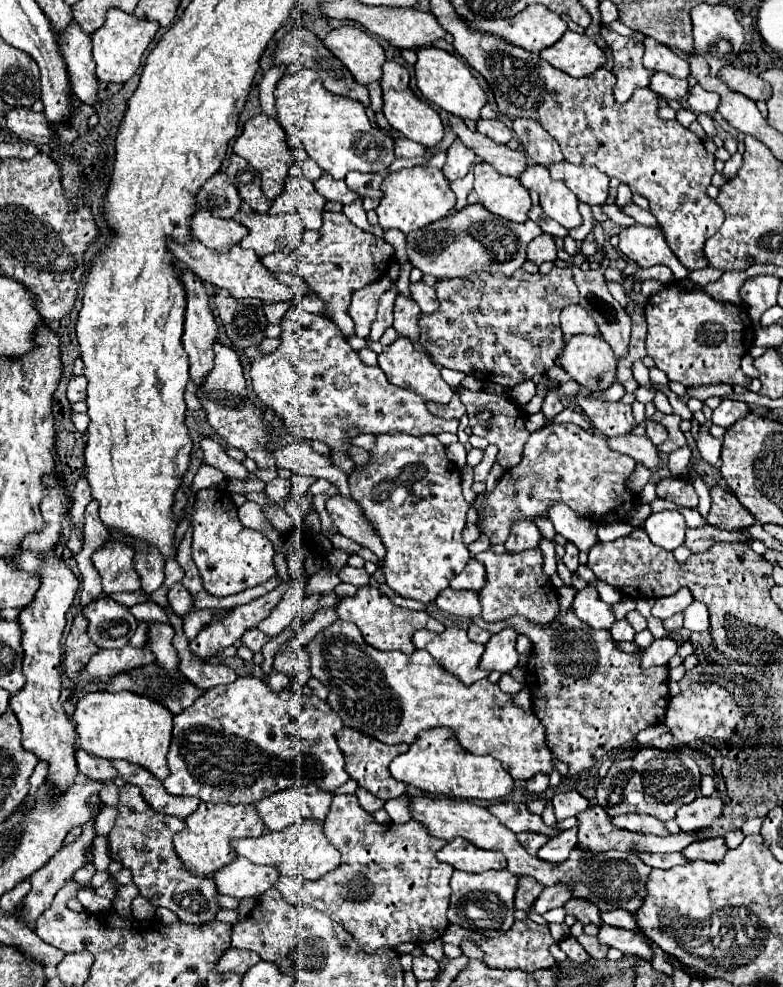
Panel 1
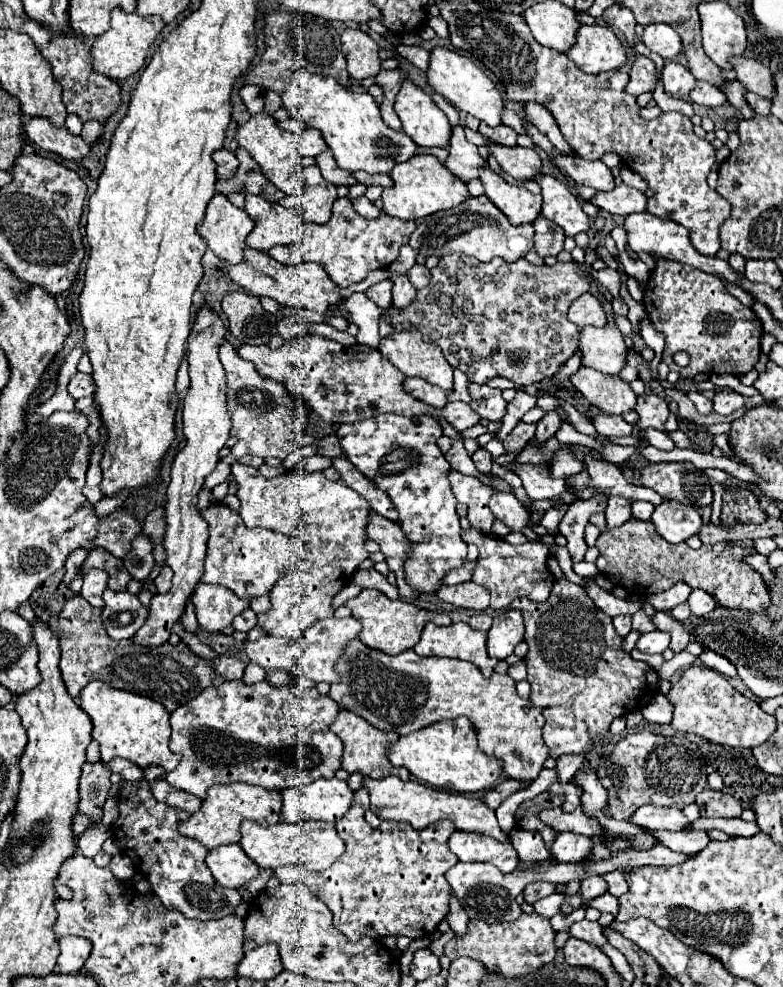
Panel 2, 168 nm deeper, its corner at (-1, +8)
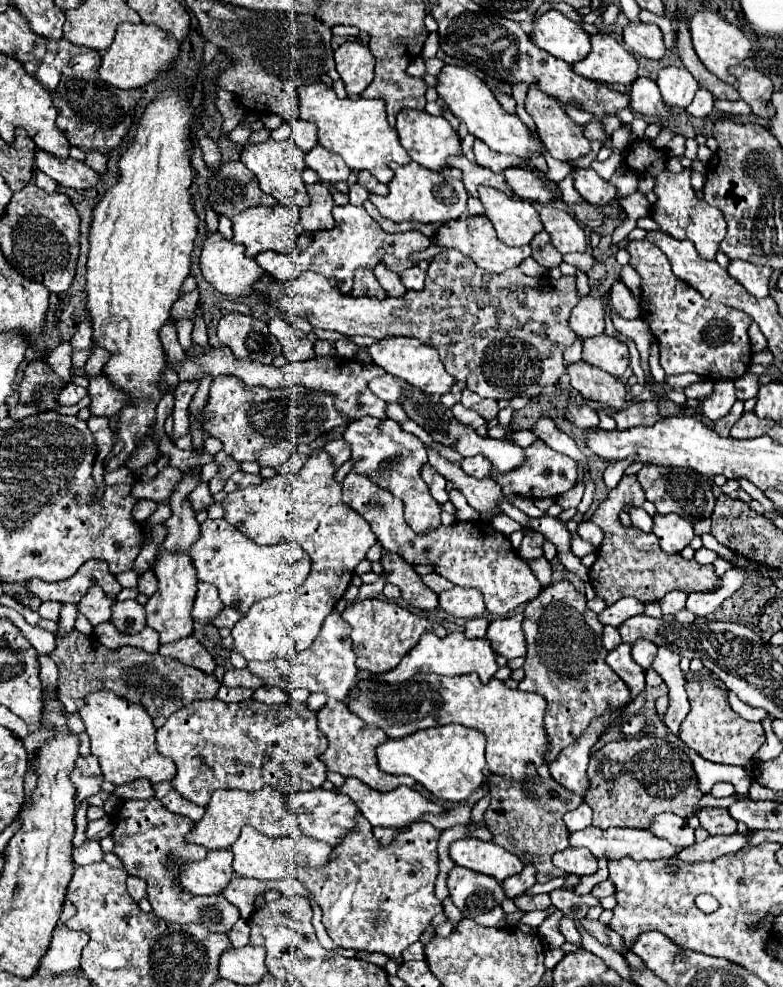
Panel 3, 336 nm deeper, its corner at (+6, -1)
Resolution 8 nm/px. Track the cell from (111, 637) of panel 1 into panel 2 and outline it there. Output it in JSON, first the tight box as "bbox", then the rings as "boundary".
{"bbox":[102,589,148,639],"boundary":[[[106,589],[102,599],[106,603],[102,613],[104,627],[112,639],[132,639],[134,633],[146,623],[148,609],[140,603],[138,595]]]}

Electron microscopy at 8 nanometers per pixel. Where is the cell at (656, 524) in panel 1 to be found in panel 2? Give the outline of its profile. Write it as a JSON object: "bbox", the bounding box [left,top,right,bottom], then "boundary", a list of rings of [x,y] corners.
{"bbox":[652,501,702,543],"boundary":[[[662,501],[652,513],[652,523],[668,543],[682,543],[702,527],[700,513],[678,501]]]}

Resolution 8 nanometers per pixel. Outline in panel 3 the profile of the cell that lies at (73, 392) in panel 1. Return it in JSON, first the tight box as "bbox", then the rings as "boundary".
{"bbox":[59,384,87,406],"boundary":[[[67,384],[61,394],[59,394],[59,402],[63,406],[73,406],[77,404],[79,400],[83,400],[87,396],[87,388],[81,388],[81,386],[75,386],[75,384]]]}

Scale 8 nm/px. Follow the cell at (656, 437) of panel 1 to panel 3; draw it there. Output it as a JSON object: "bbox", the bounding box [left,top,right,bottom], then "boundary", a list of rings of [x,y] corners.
{"bbox":[613,402,659,430],"boundary":[[[629,402],[625,410],[613,414],[617,430],[629,430],[633,426],[653,426],[659,420],[657,402]]]}

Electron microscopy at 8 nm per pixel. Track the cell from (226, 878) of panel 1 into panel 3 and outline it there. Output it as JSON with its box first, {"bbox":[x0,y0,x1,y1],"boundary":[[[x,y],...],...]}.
{"bbox":[181,850,233,894],"boundary":[[[211,850],[205,860],[181,870],[181,888],[191,894],[221,894],[233,878],[233,854],[229,850]]]}

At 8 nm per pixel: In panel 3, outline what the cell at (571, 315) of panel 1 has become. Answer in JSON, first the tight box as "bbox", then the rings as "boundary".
{"bbox":[569,296,605,340],"boundary":[[[583,296],[571,312],[569,328],[583,340],[589,336],[603,334],[603,330],[605,330],[603,316],[605,316],[605,312],[603,312],[601,300],[595,296]]]}

